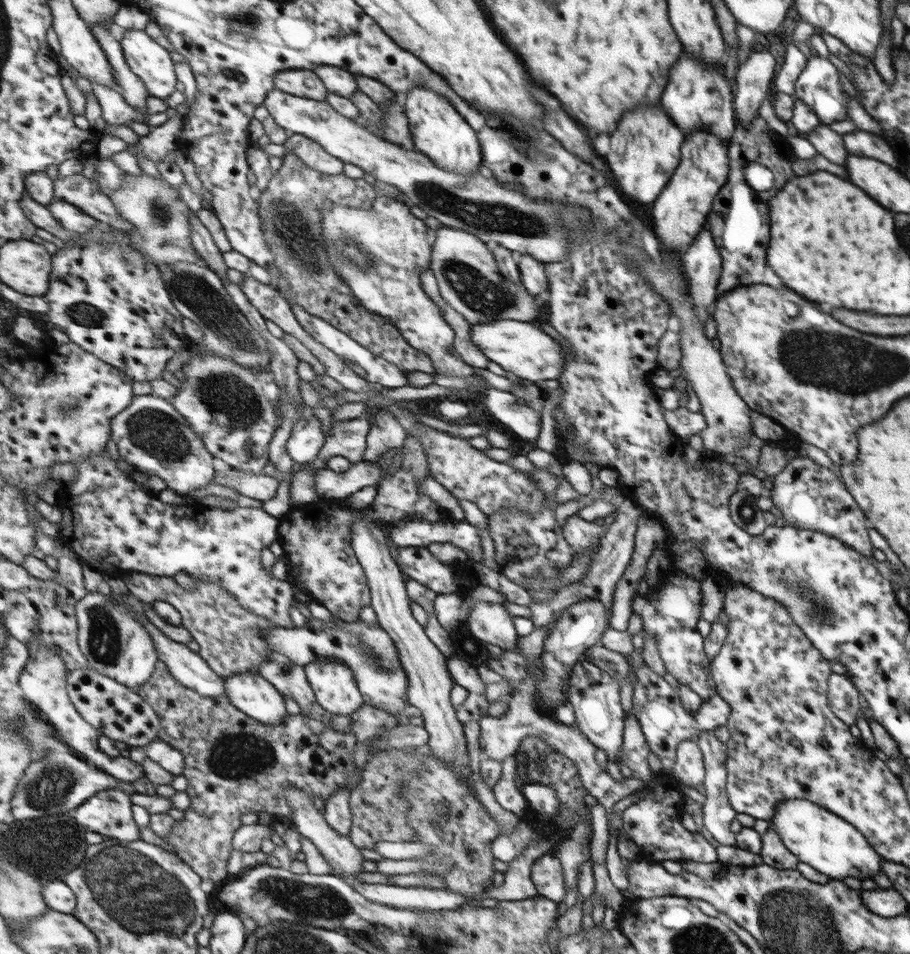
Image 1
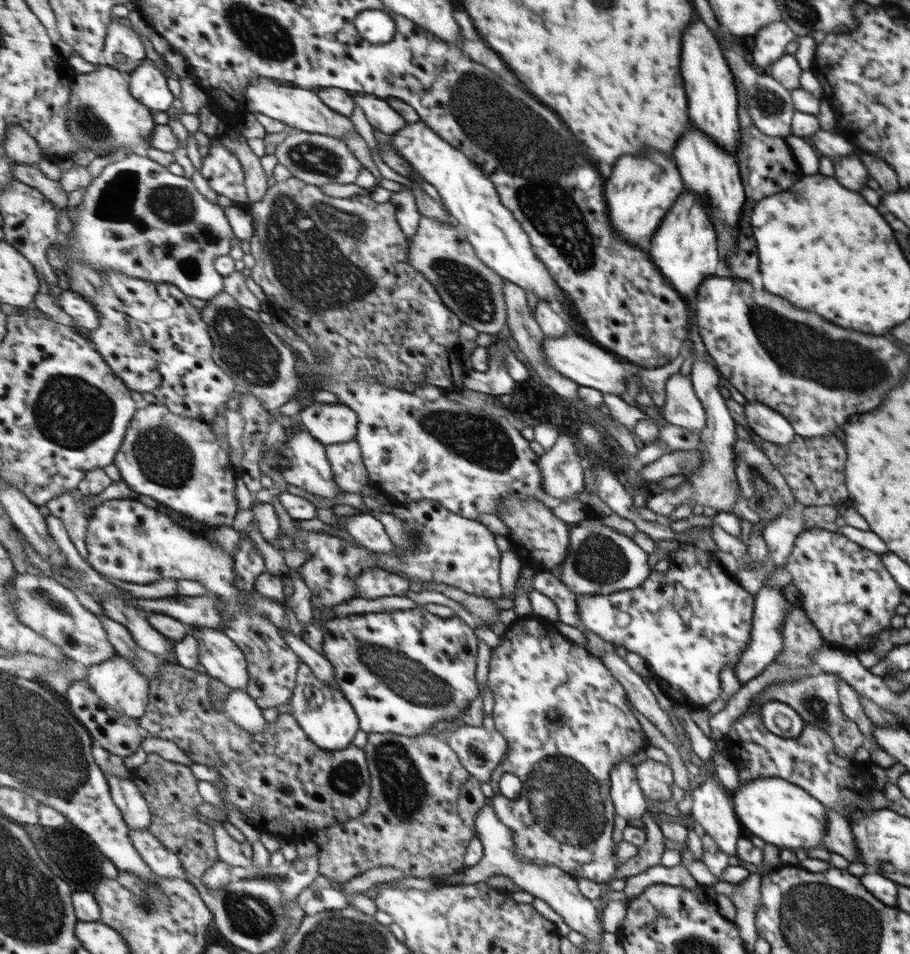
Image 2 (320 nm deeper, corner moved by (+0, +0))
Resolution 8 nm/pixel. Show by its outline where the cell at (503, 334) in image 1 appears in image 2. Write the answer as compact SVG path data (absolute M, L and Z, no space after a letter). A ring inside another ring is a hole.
M564 334L557 338L546 338L544 353L548 358L547 366L553 366L557 374L561 374L563 378L567 378L576 386L591 387L599 392L625 396L625 390L629 385L626 383L627 377L630 374L636 376L636 367L631 367L598 344L590 343L580 336L571 337Z

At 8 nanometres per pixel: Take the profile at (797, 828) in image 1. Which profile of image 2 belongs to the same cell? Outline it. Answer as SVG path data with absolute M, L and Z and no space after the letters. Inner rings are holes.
M761 778L751 780L729 794L739 824L763 842L787 851L821 848L820 842L825 832L825 806L799 785L779 778Z

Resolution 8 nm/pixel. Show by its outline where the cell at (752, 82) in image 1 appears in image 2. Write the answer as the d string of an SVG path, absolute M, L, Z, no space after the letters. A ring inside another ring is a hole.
M777 21L766 24L761 30L755 34L755 42L753 42L753 66L760 72L765 72L766 68L772 62L775 62L780 56L786 54L786 46L789 42L797 39L794 32L783 22Z

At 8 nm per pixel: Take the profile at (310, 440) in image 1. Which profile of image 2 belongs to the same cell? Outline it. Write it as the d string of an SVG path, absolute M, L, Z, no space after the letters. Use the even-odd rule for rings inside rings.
M313 403L299 412L305 429L323 444L341 444L356 438L359 428L357 412L345 403Z

